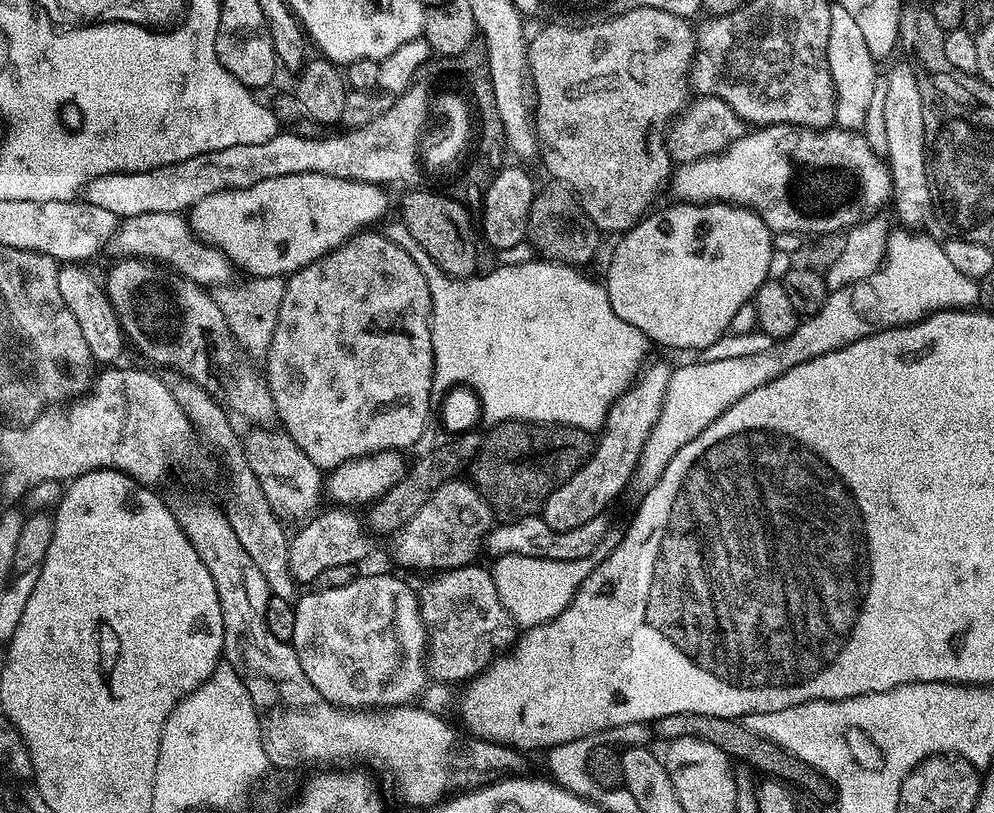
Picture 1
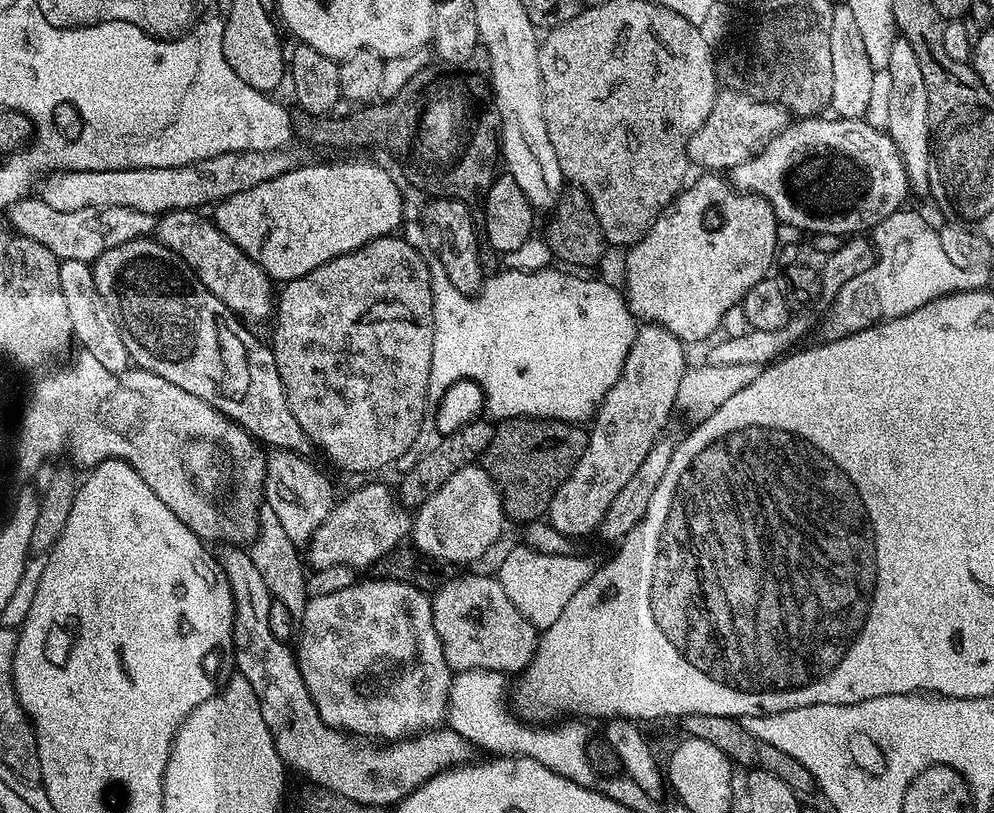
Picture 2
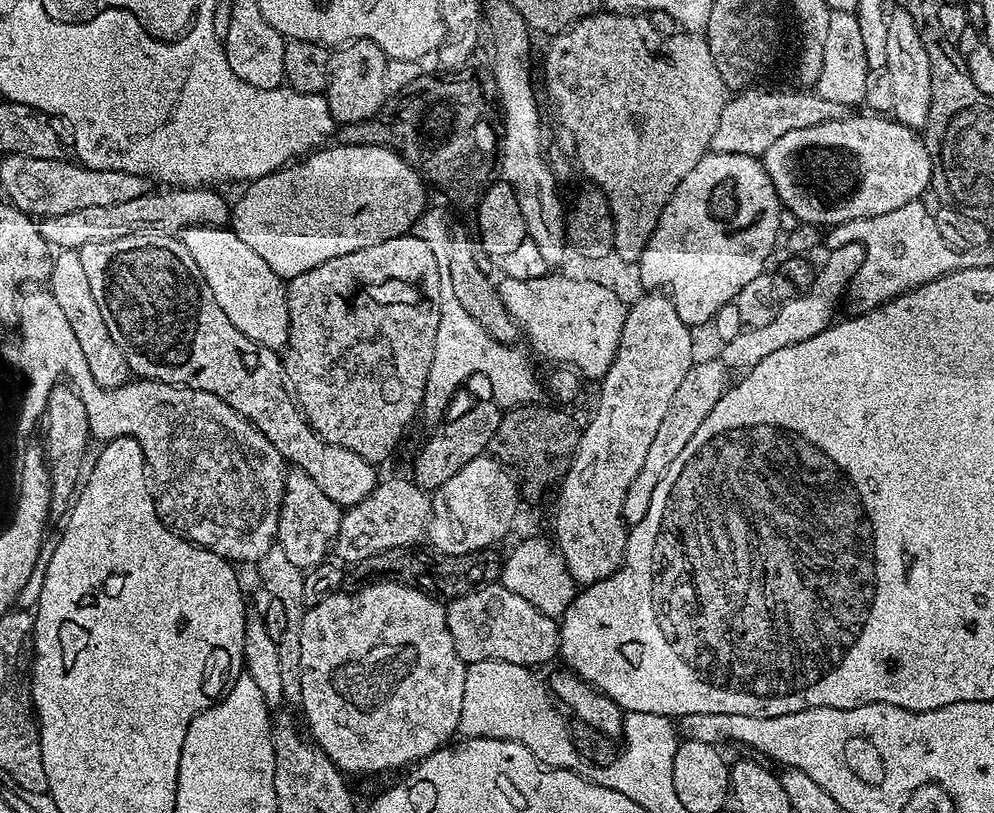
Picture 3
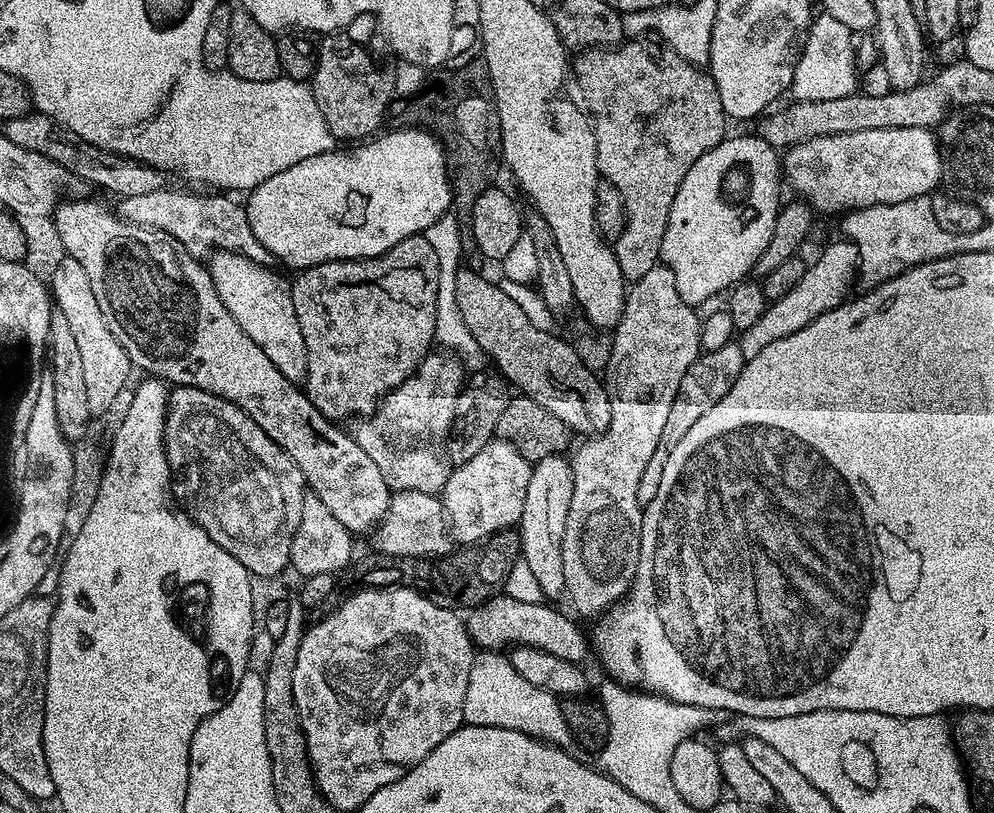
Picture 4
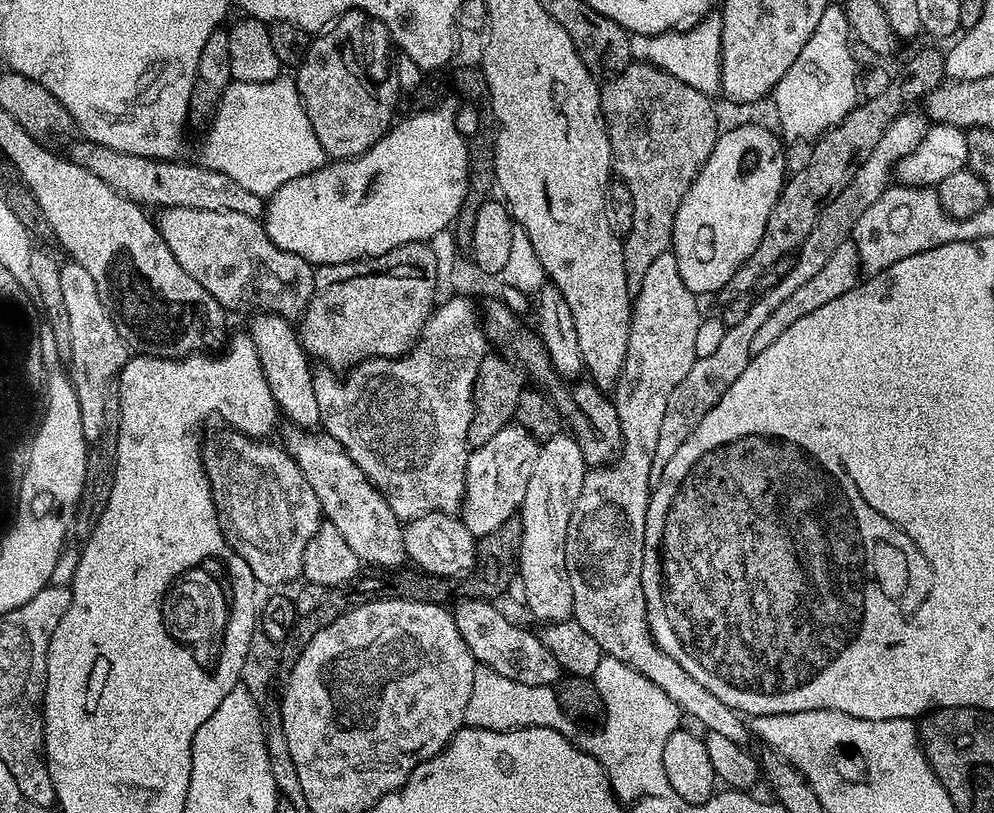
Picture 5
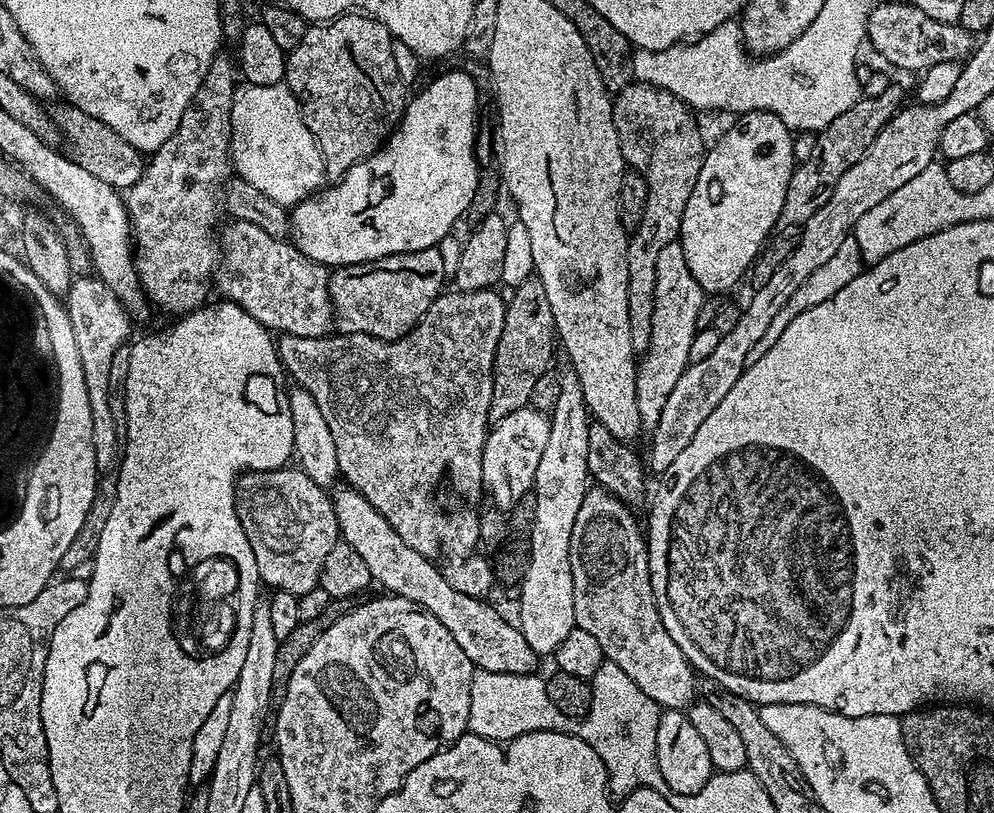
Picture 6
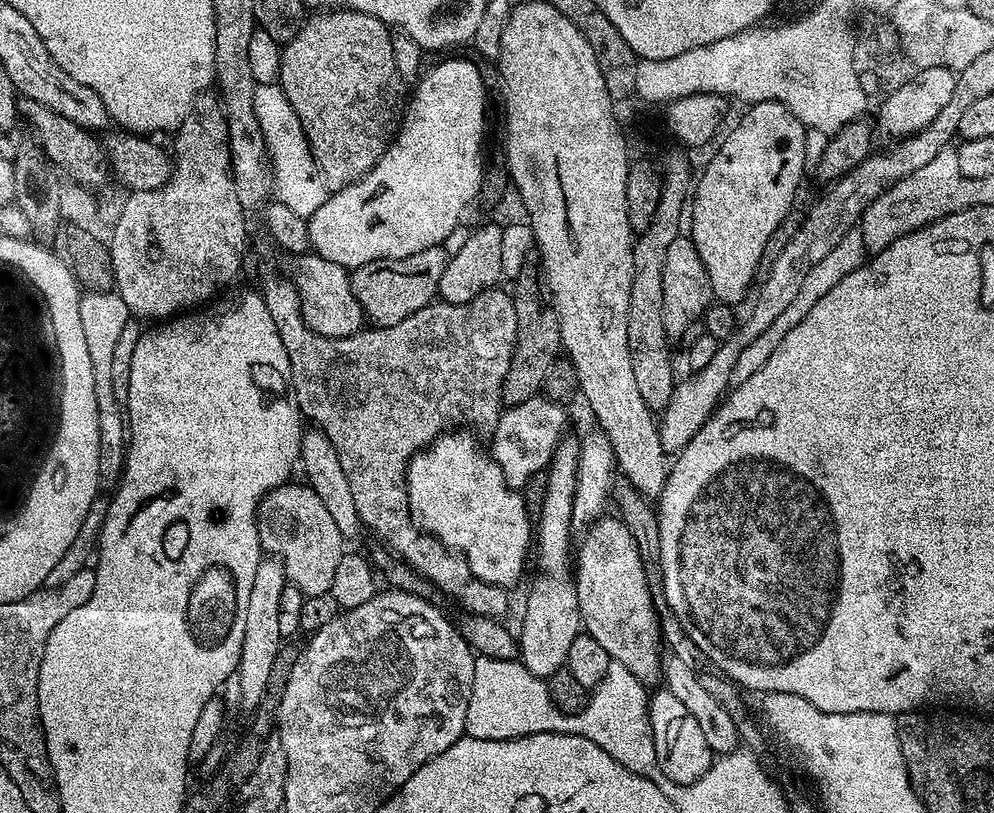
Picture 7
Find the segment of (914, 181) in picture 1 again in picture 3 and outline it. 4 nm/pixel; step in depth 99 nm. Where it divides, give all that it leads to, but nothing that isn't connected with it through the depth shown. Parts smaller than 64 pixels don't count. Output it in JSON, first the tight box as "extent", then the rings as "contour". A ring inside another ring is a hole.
{"extent":[884,7,930,130],"contour":[[[893,7],[887,13],[884,25],[884,61],[889,68],[891,93],[894,94],[891,115],[897,124],[904,124],[913,130],[923,129],[930,114],[930,58],[926,58],[926,46],[922,46],[914,20],[904,8]]]}

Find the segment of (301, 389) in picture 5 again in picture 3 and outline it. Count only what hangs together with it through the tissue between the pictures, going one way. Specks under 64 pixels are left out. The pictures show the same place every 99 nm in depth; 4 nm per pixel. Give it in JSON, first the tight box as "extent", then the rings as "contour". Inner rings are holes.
{"extent":[178,224,288,350],"contour":[[[191,224],[179,233],[178,239],[190,250],[198,270],[206,278],[206,286],[214,293],[218,306],[254,342],[273,350],[280,350],[288,342],[288,293],[285,281],[263,258],[258,258],[242,238],[228,226]]]}

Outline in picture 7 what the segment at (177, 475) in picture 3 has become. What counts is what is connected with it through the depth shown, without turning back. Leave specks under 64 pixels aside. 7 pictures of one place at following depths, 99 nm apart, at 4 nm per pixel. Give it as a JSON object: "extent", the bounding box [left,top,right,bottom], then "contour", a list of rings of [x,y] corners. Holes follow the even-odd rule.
{"extent":[256,482,346,597],"contour":[[[289,482],[272,488],[262,511],[257,515],[256,525],[261,549],[269,557],[280,561],[287,583],[302,590],[305,597],[332,591],[334,569],[346,548],[334,518],[330,518],[322,498],[318,498],[307,483]]]}

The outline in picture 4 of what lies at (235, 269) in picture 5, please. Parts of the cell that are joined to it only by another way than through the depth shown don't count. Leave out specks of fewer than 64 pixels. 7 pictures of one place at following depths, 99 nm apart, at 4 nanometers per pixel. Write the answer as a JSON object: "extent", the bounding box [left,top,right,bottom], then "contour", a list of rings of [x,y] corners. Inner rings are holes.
{"extent":[114,186,273,265],"contour":[[[165,186],[158,190],[152,190],[150,194],[125,196],[117,203],[120,205],[115,205],[114,211],[121,220],[170,234],[175,240],[182,242],[184,249],[194,257],[208,258],[213,252],[219,250],[221,252],[238,252],[256,264],[271,265],[273,263],[272,256],[266,250],[266,246],[262,246],[262,242],[258,242],[258,238],[254,238],[254,230],[250,230],[245,205],[241,201],[239,204],[238,201],[231,200],[228,197],[231,195],[228,194],[212,195],[216,196],[202,196],[198,192],[179,192],[176,188]]]}

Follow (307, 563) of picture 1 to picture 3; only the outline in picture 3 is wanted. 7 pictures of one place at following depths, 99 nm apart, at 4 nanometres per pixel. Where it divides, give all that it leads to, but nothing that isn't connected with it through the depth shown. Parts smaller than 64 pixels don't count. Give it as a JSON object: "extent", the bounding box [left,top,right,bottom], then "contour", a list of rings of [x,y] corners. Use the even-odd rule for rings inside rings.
{"extent":[334,476,432,566],"contour":[[[392,476],[389,480],[381,479],[374,490],[370,490],[370,494],[362,498],[362,502],[341,515],[334,545],[337,561],[351,566],[382,550],[415,545],[419,541],[416,539],[425,535],[428,517],[432,514],[432,502],[429,493],[419,488],[415,479],[407,479],[403,480],[400,476]]]}

